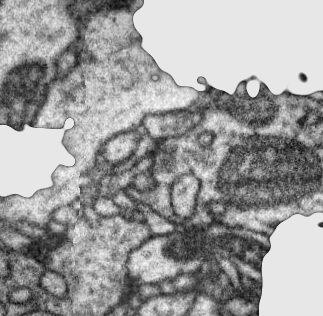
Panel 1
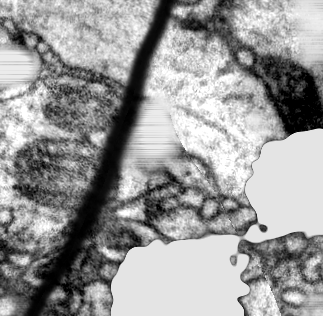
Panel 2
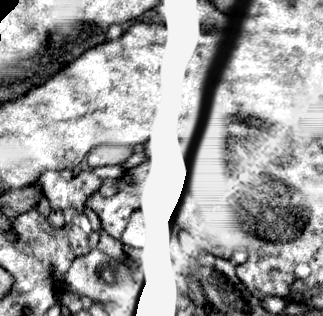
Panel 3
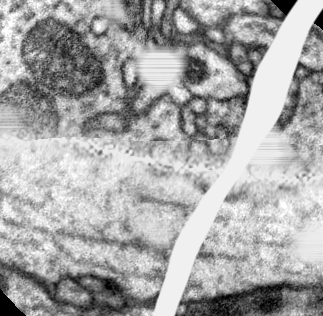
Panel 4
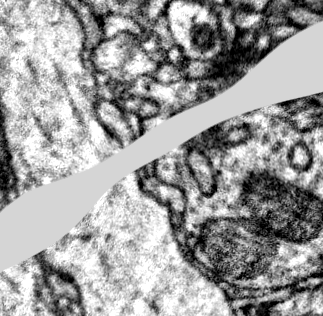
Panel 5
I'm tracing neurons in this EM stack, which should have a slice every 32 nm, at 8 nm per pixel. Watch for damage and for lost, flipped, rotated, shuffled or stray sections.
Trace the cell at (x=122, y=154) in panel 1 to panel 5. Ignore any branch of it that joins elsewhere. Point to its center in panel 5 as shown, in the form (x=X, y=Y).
(x=112, y=115)

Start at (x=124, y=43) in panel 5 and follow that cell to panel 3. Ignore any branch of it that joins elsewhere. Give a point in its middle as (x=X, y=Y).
(x=77, y=192)

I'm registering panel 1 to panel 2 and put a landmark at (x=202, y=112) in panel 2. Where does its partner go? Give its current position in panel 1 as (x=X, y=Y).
(x=103, y=92)

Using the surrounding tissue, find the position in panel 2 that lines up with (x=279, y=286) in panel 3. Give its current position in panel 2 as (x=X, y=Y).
(x=19, y=239)

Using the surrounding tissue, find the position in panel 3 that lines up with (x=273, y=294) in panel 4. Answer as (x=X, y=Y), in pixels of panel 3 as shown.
(x=28, y=79)

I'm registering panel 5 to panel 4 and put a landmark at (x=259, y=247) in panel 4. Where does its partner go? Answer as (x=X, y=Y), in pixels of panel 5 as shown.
(x=42, y=101)

